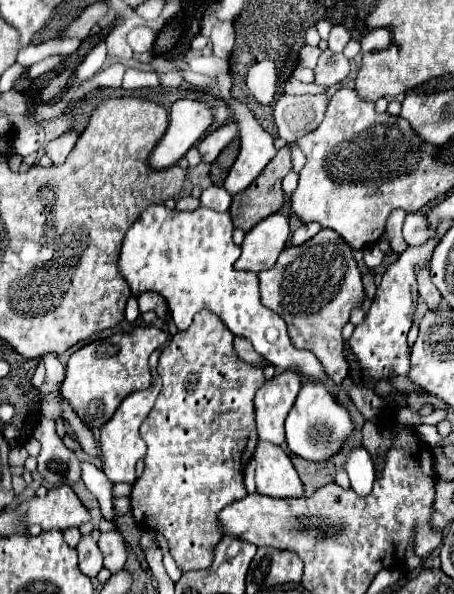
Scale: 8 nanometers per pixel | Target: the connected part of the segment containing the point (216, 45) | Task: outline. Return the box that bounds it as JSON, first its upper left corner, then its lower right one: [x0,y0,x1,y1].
[211,22,235,60]

